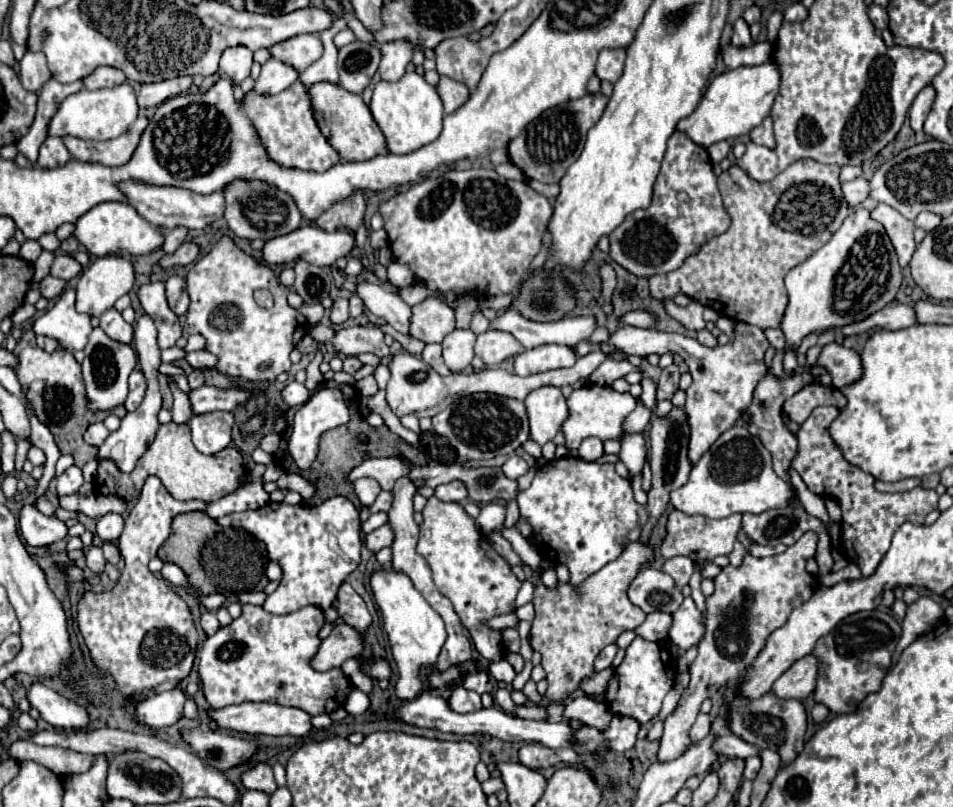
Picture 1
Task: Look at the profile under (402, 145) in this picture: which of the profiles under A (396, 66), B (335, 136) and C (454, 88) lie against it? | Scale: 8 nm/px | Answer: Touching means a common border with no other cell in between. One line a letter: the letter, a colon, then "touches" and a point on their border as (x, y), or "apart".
A: touches (395, 80)
B: touches (379, 128)
C: touches (441, 99)

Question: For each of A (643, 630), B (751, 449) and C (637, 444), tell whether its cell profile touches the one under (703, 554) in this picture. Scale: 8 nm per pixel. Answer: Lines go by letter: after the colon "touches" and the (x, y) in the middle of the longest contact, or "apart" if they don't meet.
A: apart
B: touches (705, 516)
C: apart

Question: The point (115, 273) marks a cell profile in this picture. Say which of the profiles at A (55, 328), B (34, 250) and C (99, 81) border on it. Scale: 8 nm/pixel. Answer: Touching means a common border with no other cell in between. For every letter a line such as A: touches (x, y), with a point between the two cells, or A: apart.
A: touches (76, 307)
B: apart
C: apart

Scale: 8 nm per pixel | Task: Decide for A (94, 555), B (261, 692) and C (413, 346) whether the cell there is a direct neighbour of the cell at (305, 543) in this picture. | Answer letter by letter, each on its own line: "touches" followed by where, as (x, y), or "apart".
A: apart
B: touches (293, 610)
C: apart

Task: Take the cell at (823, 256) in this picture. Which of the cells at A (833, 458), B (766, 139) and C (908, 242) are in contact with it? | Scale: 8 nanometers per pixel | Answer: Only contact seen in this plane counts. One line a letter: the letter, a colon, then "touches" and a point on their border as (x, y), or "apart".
A: apart
B: apart
C: touches (888, 238)

